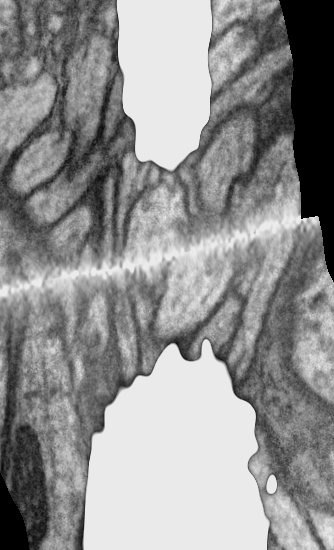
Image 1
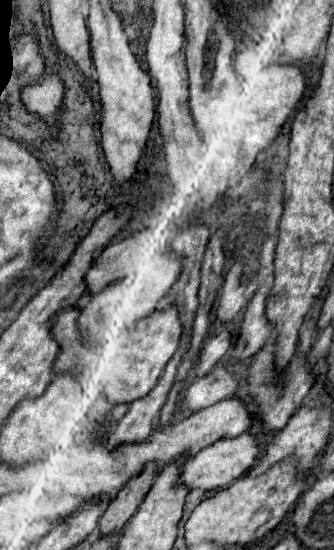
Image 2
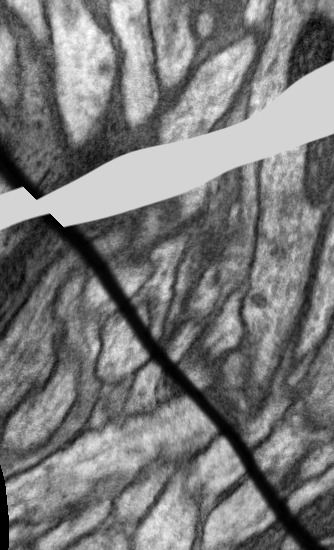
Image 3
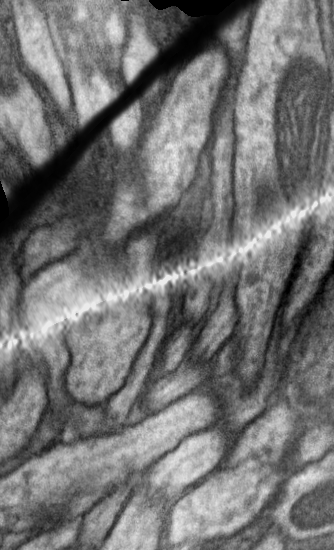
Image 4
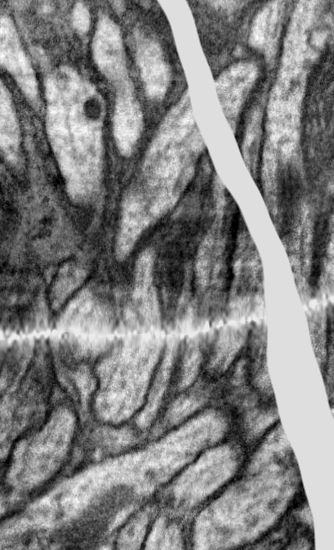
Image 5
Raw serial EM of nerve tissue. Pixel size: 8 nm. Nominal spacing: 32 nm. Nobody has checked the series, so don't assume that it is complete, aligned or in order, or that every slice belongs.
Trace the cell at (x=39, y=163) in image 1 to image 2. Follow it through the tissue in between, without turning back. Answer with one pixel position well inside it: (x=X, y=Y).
(x=216, y=466)

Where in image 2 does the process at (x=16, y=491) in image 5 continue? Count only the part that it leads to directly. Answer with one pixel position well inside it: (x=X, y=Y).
(x=34, y=424)

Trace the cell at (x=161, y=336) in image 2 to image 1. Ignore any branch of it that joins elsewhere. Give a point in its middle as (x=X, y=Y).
(x=153, y=238)

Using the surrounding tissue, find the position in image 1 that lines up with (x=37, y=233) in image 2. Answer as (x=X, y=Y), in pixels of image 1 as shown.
(x=302, y=329)

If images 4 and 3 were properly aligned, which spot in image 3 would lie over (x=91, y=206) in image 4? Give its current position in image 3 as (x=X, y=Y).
(x=117, y=227)

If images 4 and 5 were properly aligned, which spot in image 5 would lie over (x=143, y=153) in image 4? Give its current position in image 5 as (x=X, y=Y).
(x=146, y=161)

